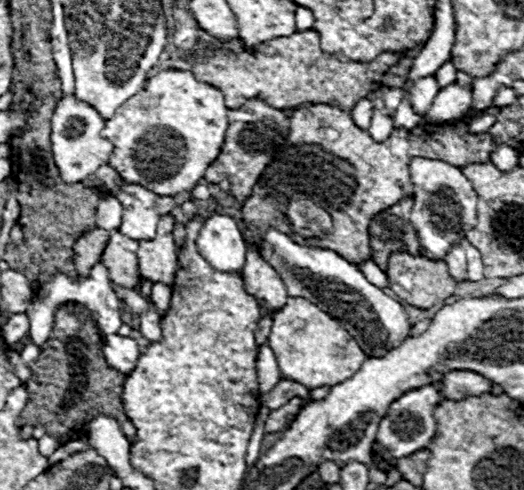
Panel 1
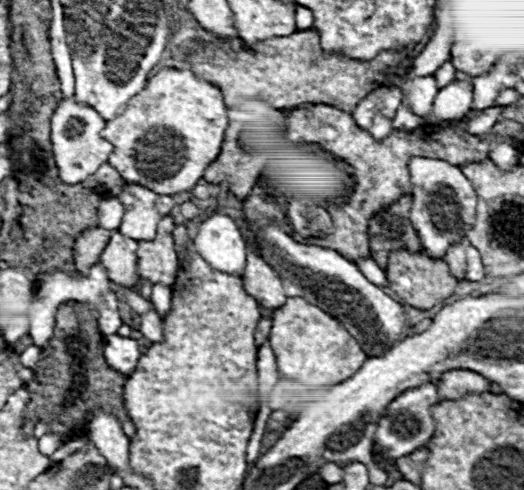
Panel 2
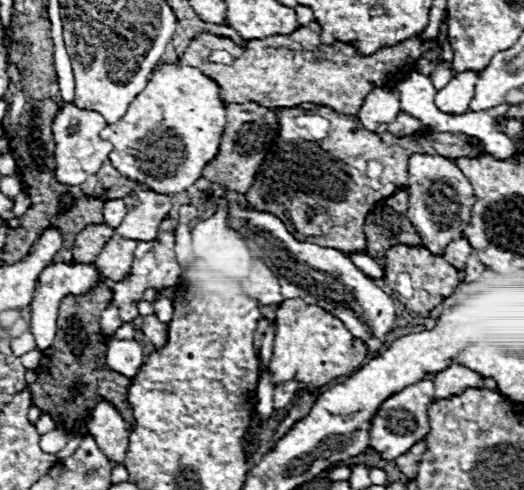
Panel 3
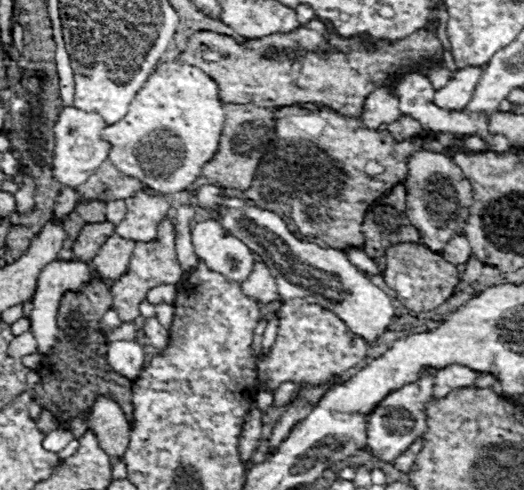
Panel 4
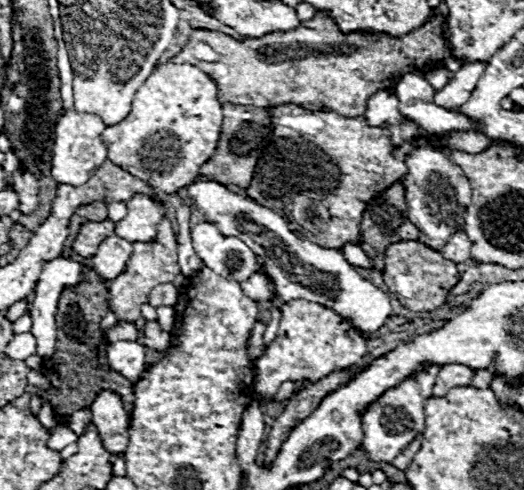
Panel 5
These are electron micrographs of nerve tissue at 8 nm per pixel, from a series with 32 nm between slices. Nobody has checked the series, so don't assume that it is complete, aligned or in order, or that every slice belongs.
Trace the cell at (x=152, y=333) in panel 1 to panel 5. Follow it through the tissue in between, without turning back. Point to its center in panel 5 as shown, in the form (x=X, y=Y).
(x=156, y=339)

